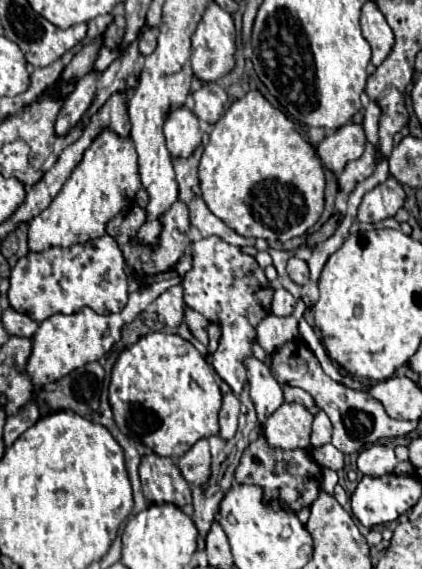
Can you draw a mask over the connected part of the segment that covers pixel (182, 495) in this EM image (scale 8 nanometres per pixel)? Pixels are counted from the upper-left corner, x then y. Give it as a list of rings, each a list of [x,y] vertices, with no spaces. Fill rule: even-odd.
[[[145,454],[139,464],[143,494],[149,504],[191,504],[191,488],[183,480],[177,464],[171,458]]]

